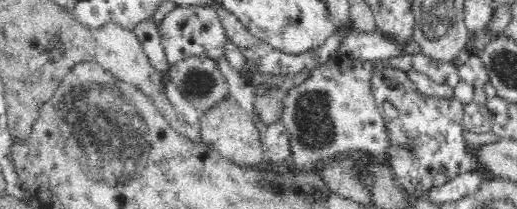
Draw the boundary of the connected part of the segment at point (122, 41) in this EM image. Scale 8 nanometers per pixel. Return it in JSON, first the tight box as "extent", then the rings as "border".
{"extent":[92,21,172,113],"border":[[[108,21],[93,29],[92,36],[95,37],[96,43],[94,56],[105,69],[109,70],[120,81],[136,85],[139,91],[150,99],[159,111],[163,111],[163,113],[171,111],[172,103],[171,101],[169,103],[169,96],[166,92],[166,85],[171,82],[169,68],[164,73],[163,70],[159,70],[155,66],[147,54],[147,50],[143,48],[143,40],[134,28],[127,28],[119,22]]]}

